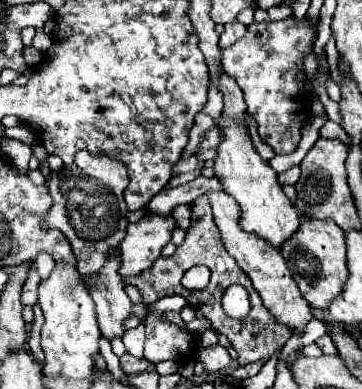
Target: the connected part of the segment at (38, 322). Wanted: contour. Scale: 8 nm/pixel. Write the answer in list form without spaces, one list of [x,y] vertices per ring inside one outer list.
[[[36,304],[36,306],[34,306],[34,322],[32,322],[30,336],[28,336],[28,350],[30,350],[30,354],[32,354],[36,360],[44,360],[44,352],[42,352],[42,348],[40,348],[40,330],[42,330],[42,324],[44,324],[44,316],[42,316],[40,306]]]

